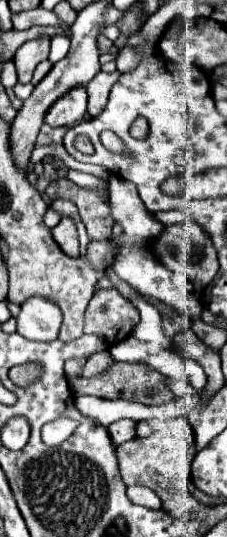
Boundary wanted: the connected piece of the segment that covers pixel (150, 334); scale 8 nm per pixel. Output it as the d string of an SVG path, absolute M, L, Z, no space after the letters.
M112 266L108 268L108 278L112 280L114 288L116 288L122 296L126 296L128 300L132 300L132 304L138 308L138 312L140 312L140 316L142 316L142 318L140 318L140 324L134 328L132 336L138 338L138 340L146 340L146 342L164 342L168 348L172 348L172 342L166 340L166 336L160 332L160 320L162 320L162 318L160 318L158 308L152 306L152 304L148 304L146 300L142 300L140 292L136 292L134 288L130 288L130 284L126 284L124 280L118 280L118 276L114 274Z

